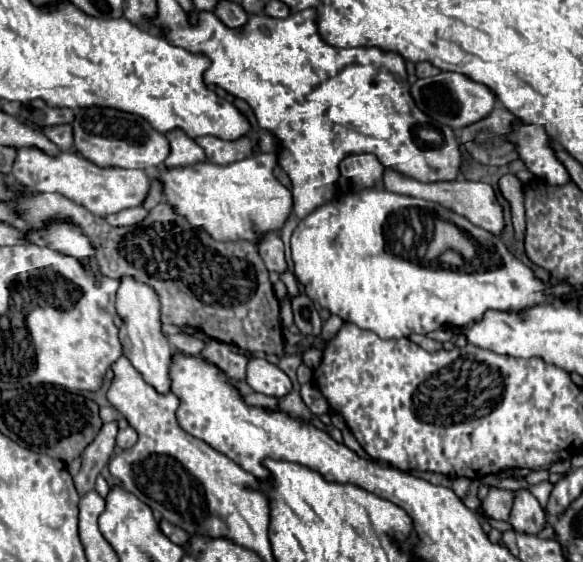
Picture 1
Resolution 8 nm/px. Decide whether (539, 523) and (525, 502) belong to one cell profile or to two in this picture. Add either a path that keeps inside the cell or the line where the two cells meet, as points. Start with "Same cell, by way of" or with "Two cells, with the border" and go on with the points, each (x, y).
Same cell, by way of (539, 513)

